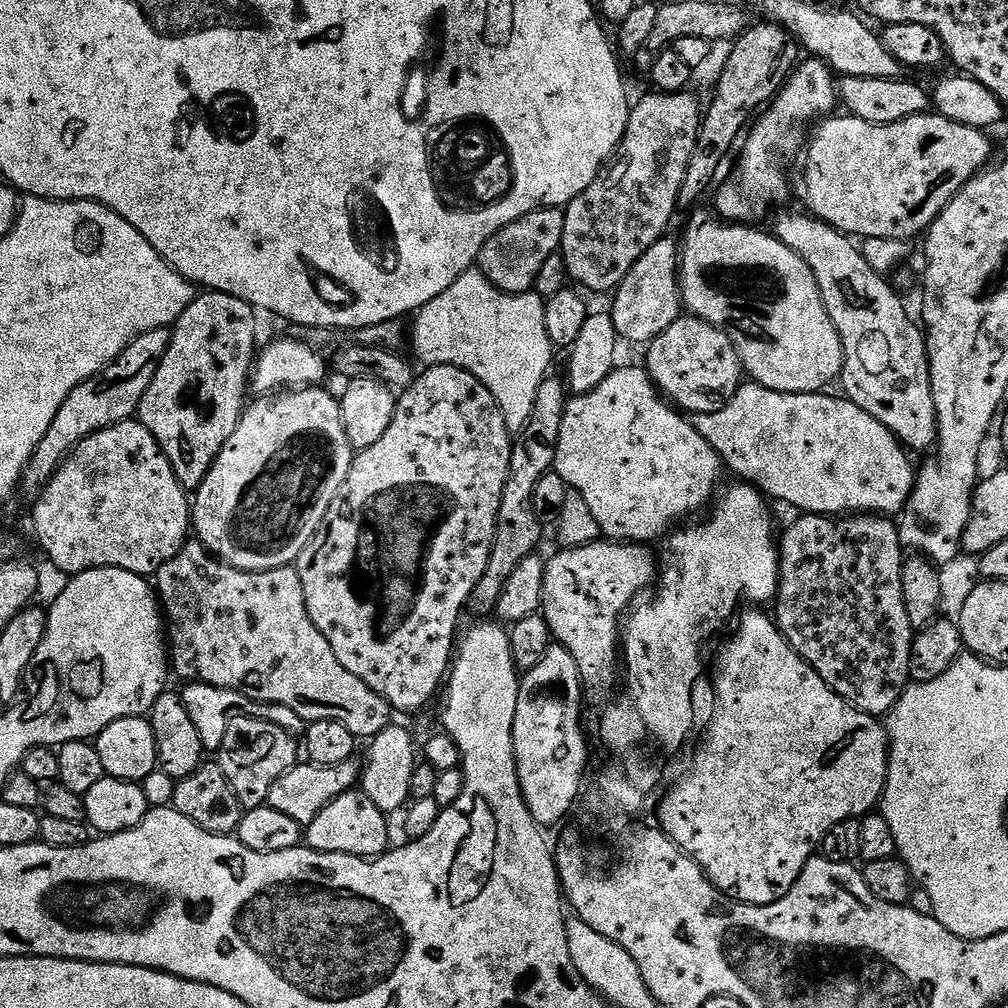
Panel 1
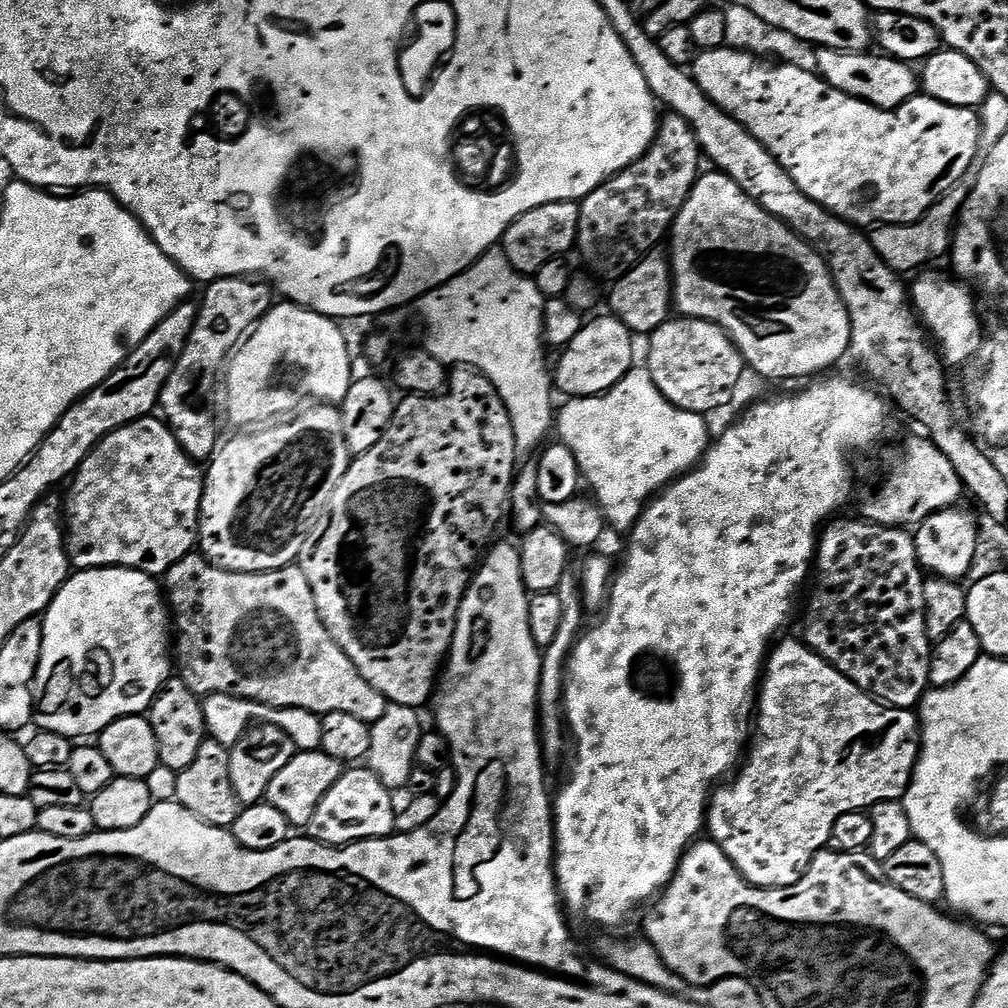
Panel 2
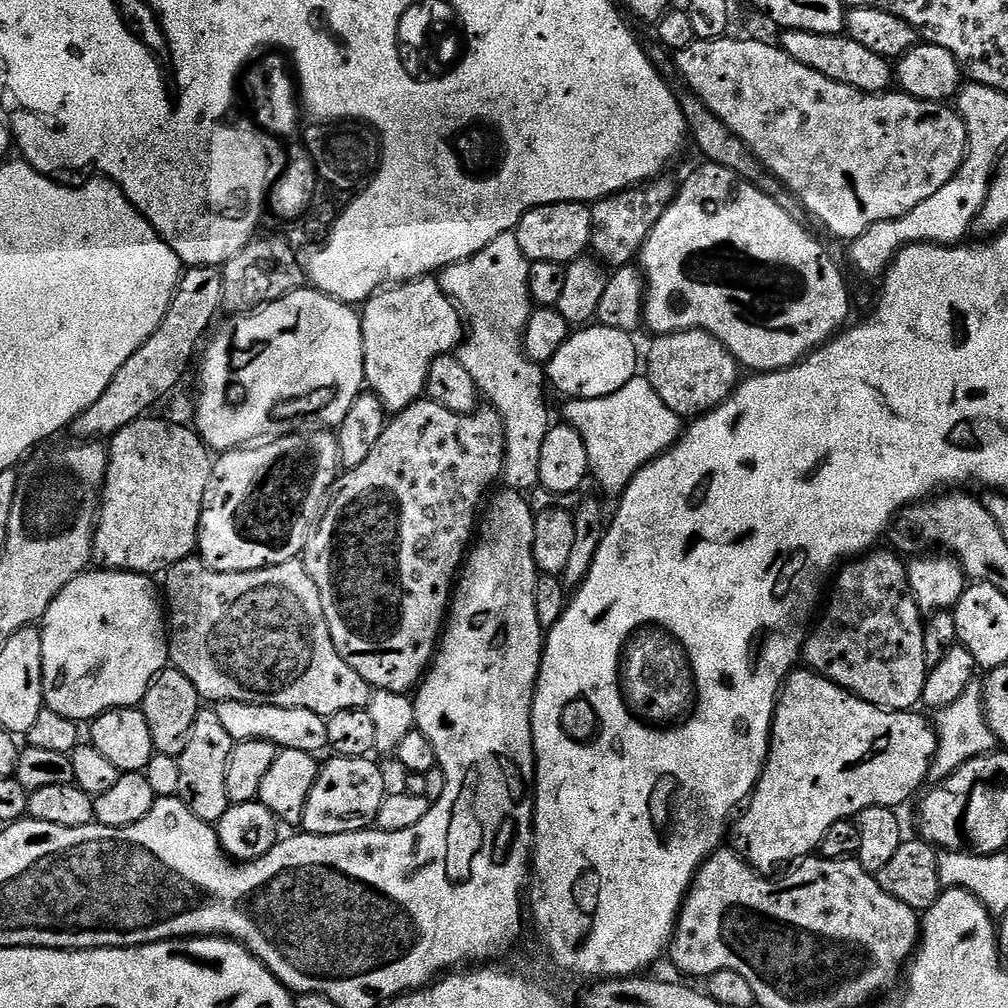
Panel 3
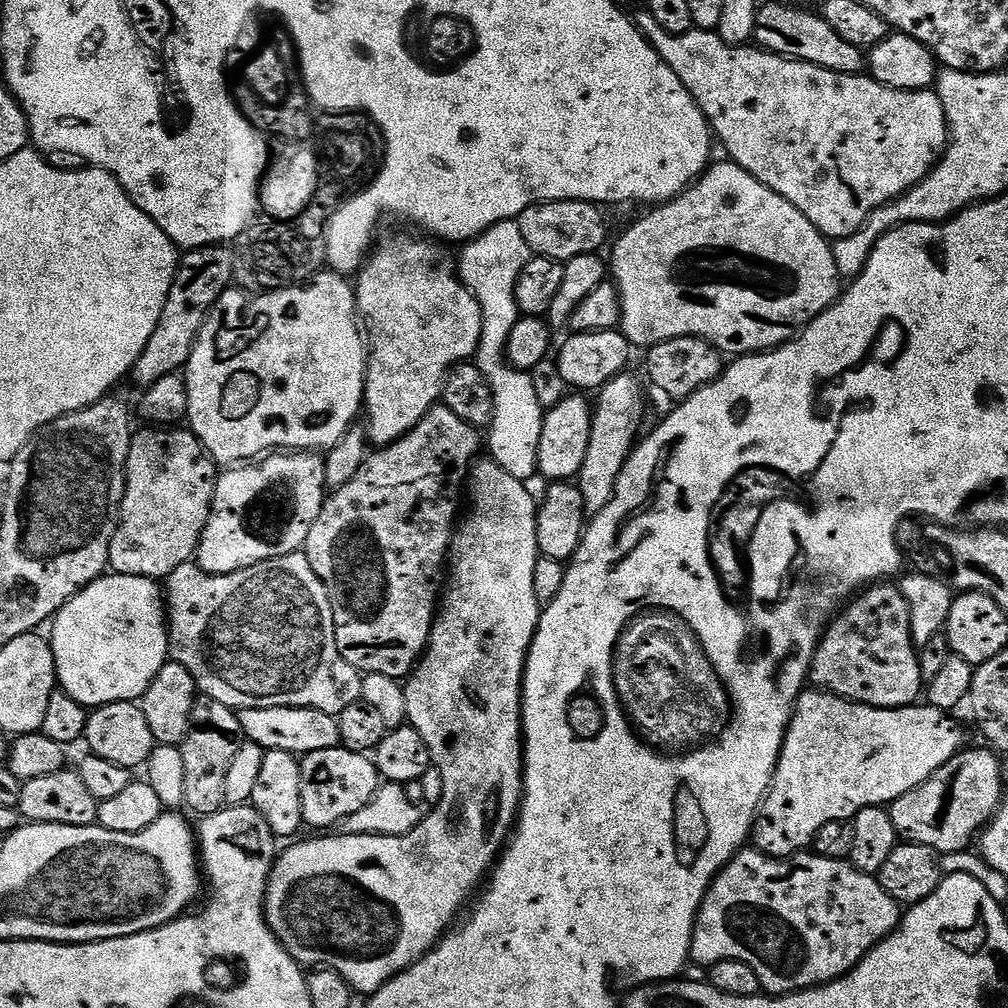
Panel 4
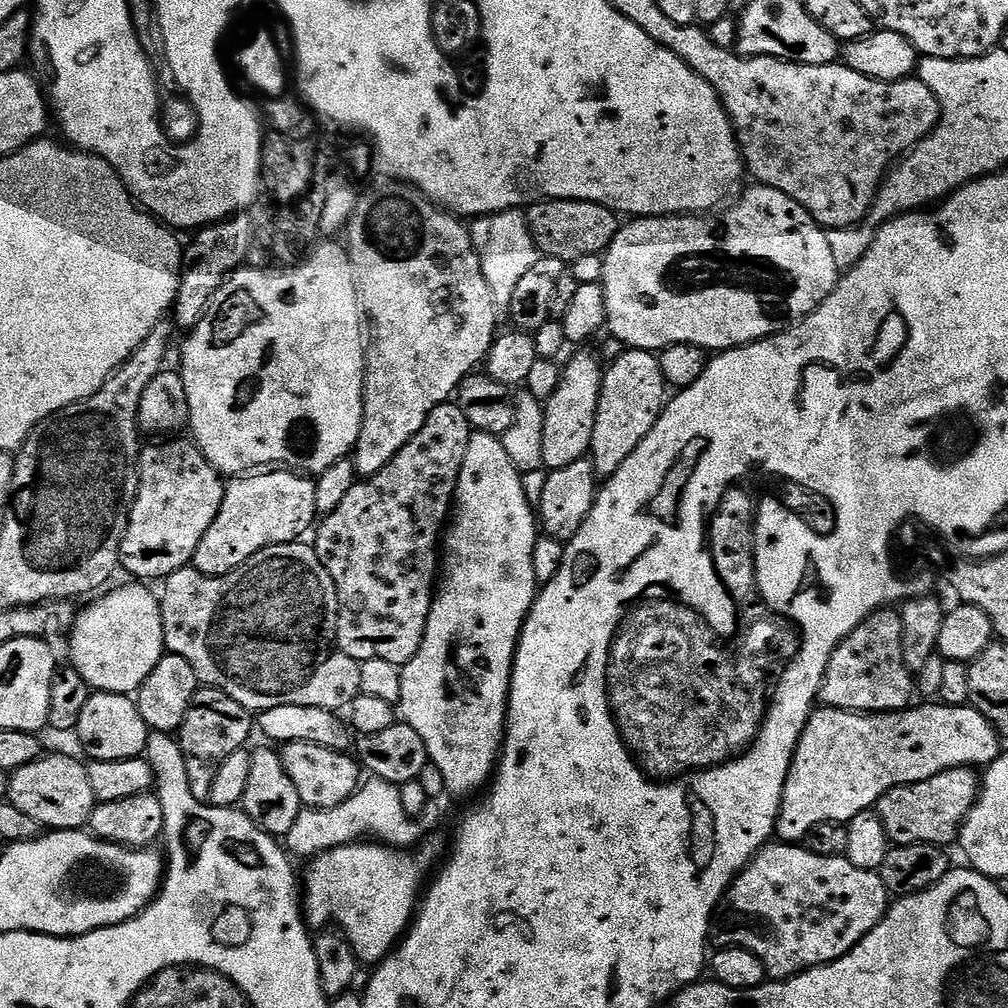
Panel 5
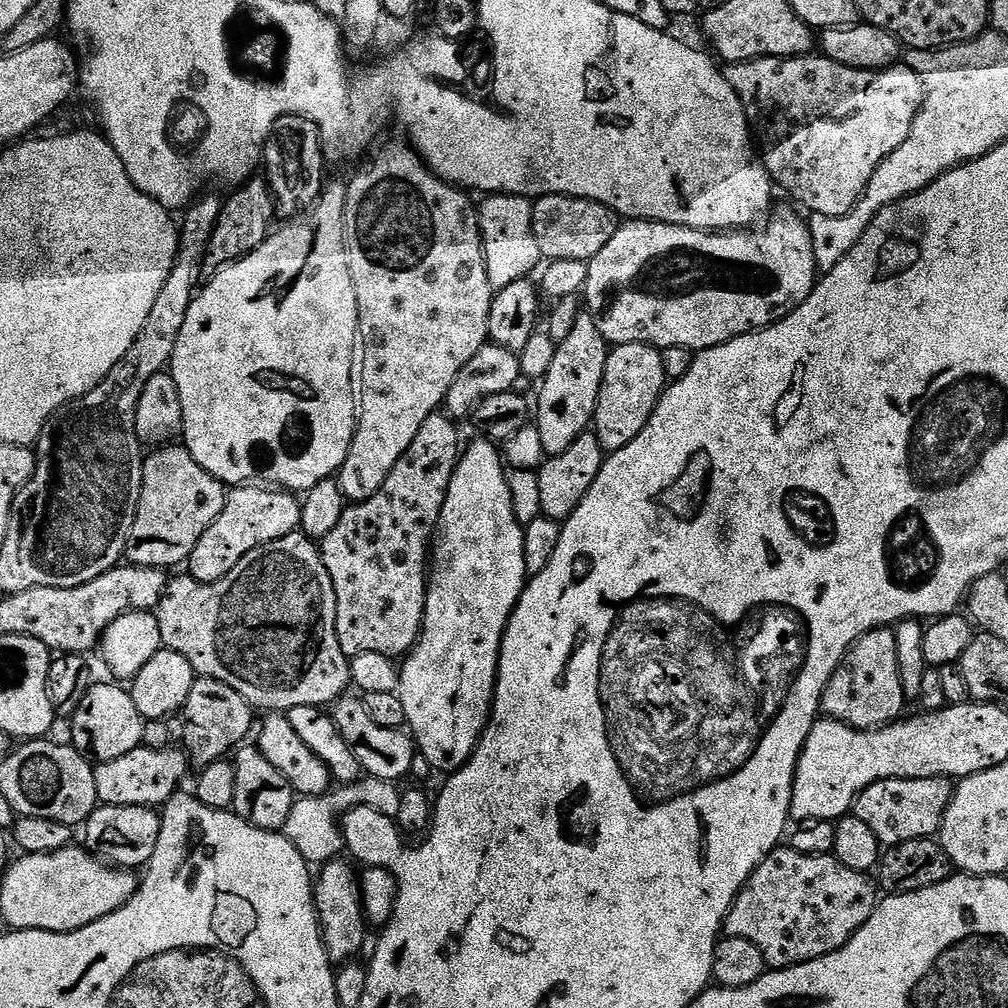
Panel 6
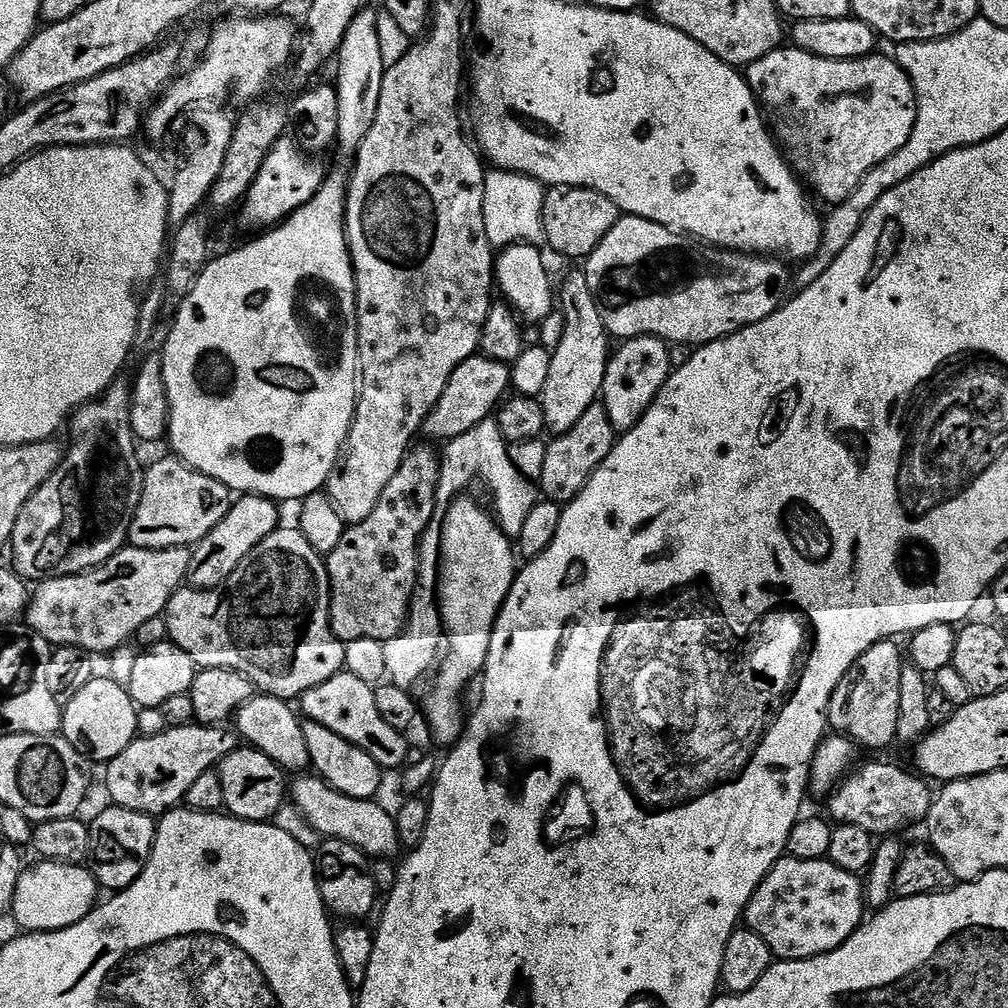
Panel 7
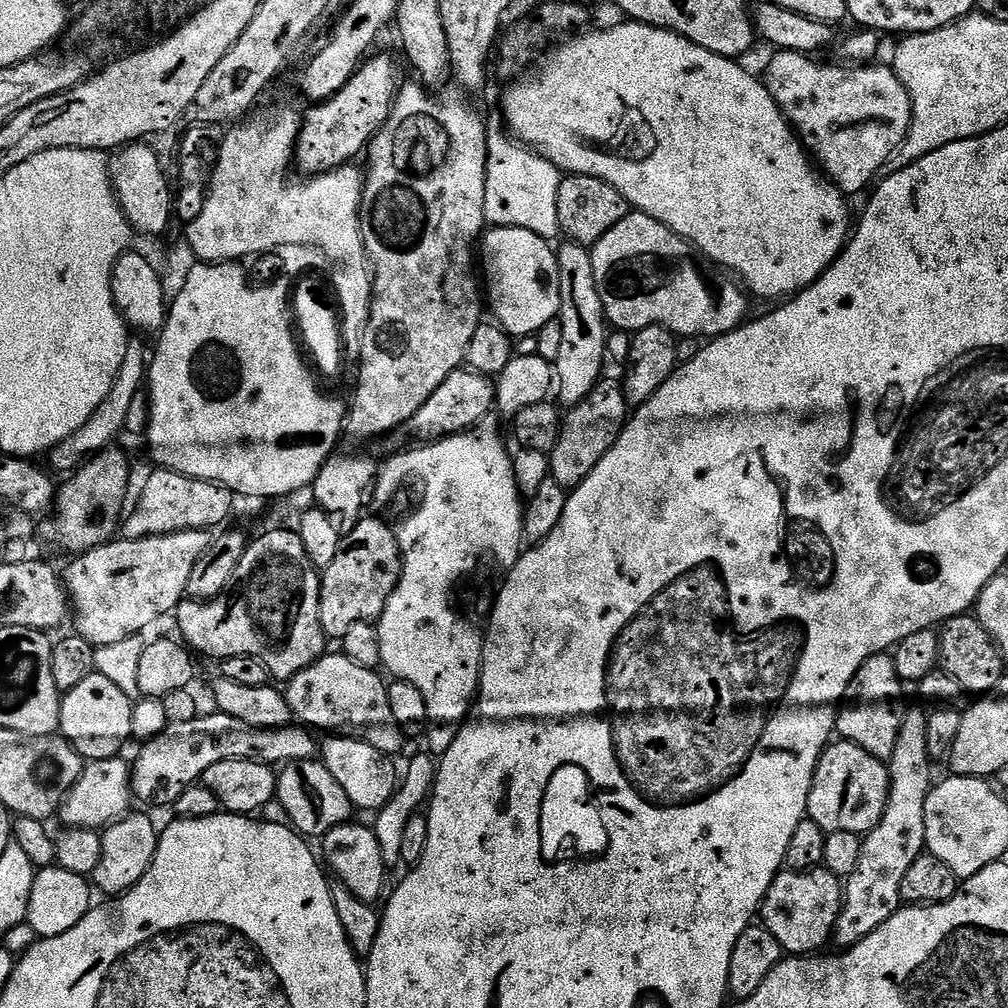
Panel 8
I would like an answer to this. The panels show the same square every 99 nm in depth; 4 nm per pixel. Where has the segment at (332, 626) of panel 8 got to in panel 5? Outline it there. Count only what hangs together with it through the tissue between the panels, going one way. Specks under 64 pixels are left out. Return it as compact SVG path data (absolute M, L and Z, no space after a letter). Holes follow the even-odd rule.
M456 403L440 404L428 415L422 430L418 430L418 434L414 434L414 438L410 438L410 442L406 442L406 446L402 446L402 450L398 450L398 454L394 454L394 458L389 464L382 466L382 470L378 470L378 474L356 482L350 492L346 494L346 498L339 503L338 508L319 521L318 527L315 529L317 532L314 547L322 566L326 566L326 574L330 574L330 578L334 582L336 597L340 600L340 621L336 627L336 644L350 658L361 662L376 658L403 666L410 662L410 658L414 658L414 654L418 654L418 646L422 646L422 638L430 614L434 585L438 580L438 549L442 544L442 533L449 523L450 513L454 508L458 474L462 470L462 458L466 458L466 446L470 442L473 431L466 422L466 414L462 414L462 410Z

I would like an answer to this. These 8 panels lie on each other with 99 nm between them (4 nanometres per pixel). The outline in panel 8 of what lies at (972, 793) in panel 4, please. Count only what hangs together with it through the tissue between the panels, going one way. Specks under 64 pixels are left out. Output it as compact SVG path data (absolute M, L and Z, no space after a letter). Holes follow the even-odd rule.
M837 739L820 755L808 795L807 819L818 822L824 832L873 832L886 810L888 801L888 765L874 758L862 746Z

